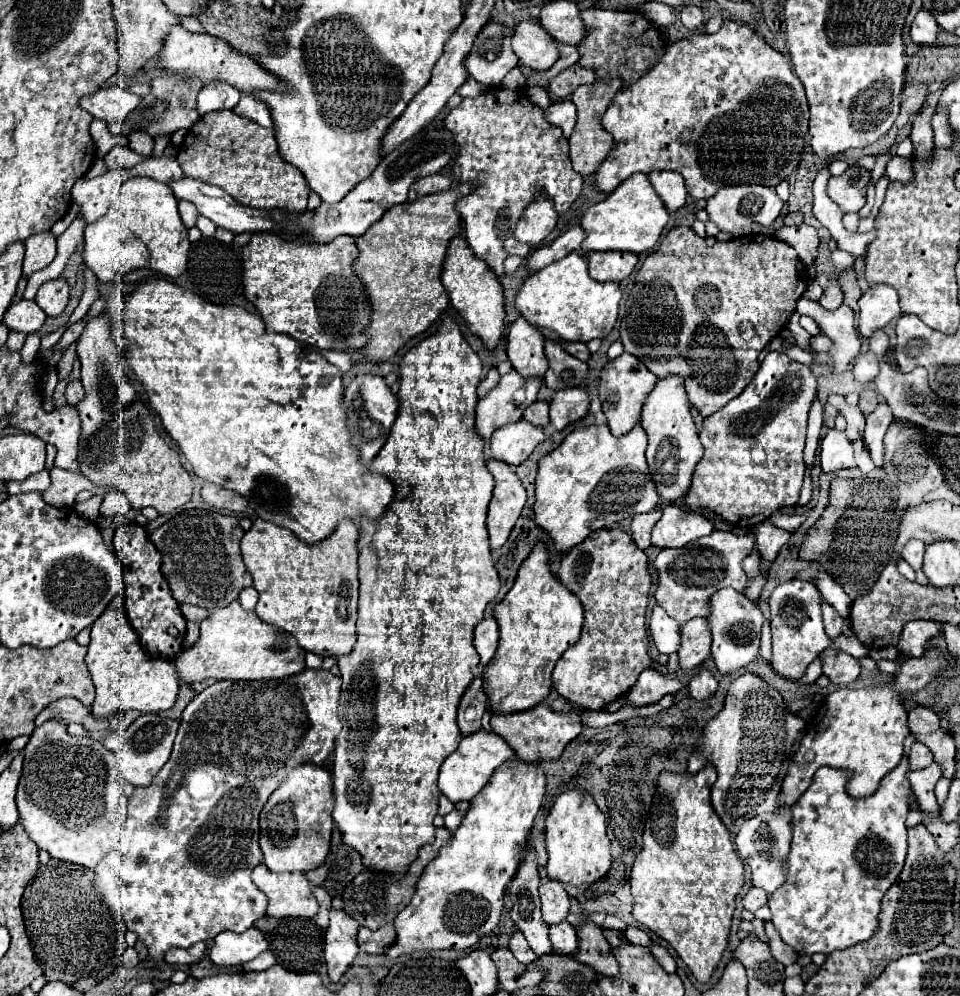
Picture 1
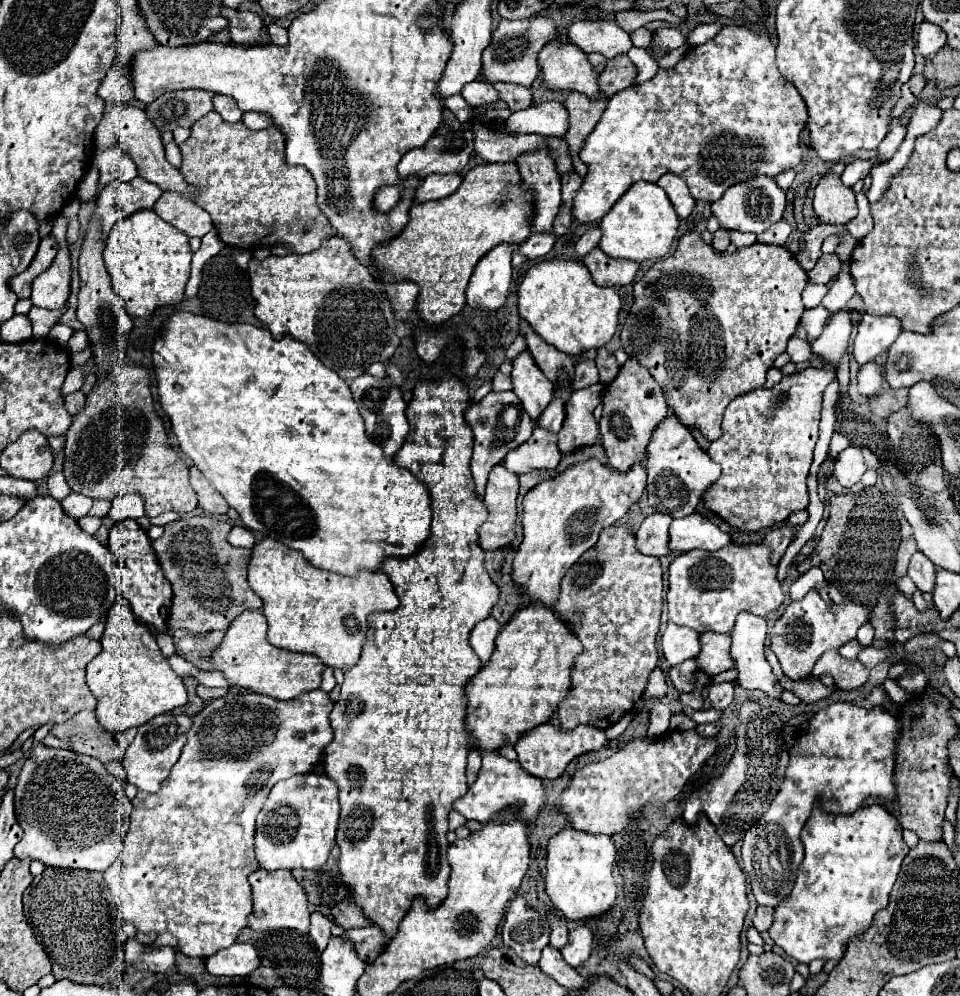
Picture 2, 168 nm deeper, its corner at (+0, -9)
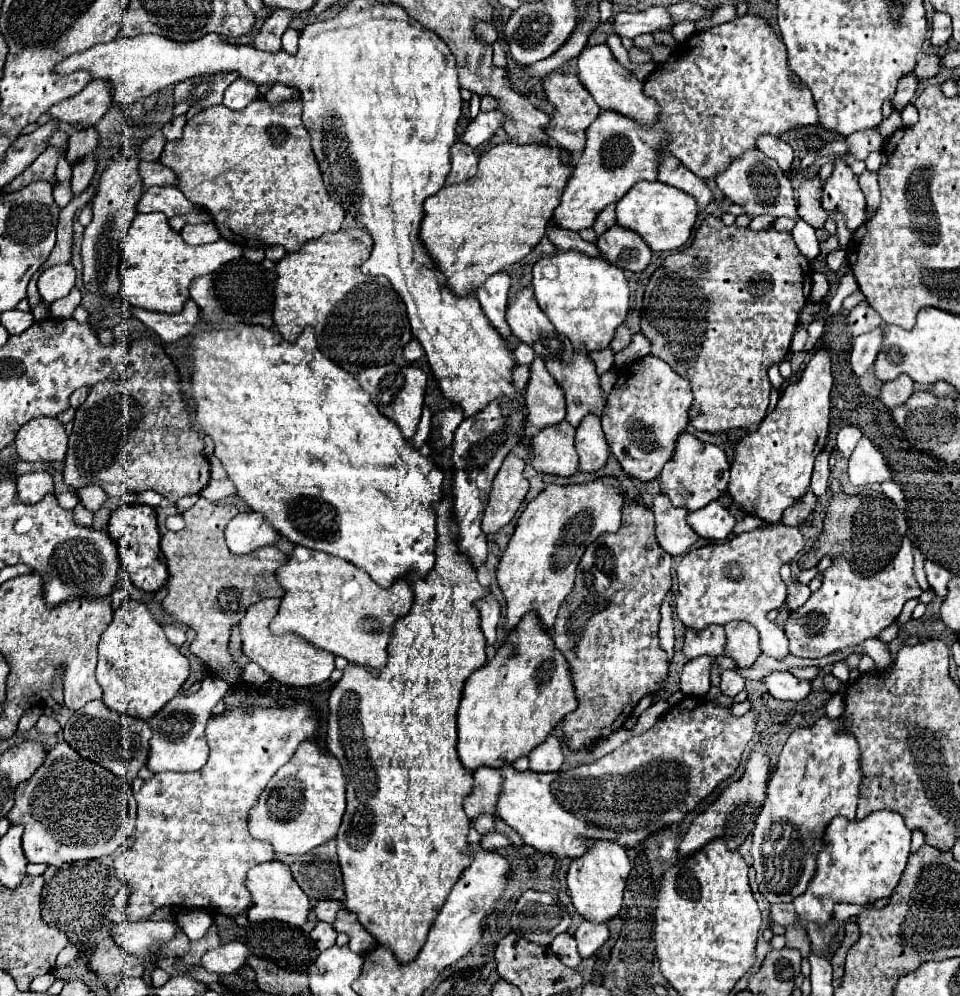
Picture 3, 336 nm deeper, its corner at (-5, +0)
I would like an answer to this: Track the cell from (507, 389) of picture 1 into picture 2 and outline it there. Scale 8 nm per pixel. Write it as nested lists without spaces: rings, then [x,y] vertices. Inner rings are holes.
[[[512,390],[490,392],[480,402],[472,404],[466,410],[464,418],[474,434],[474,454],[472,454],[470,470],[472,470],[472,478],[474,478],[474,486],[476,486],[476,496],[484,498],[484,488],[486,488],[486,480],[488,480],[490,470],[496,464],[500,464],[510,450],[524,444],[530,438],[534,426],[532,426],[532,420],[528,418],[526,410],[520,406],[520,400],[516,398],[516,394]]]

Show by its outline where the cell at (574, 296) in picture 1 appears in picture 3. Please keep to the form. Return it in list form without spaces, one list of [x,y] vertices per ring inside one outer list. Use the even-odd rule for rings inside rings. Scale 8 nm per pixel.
[[[579,251],[547,255],[533,265],[533,291],[539,307],[565,335],[571,345],[587,353],[609,347],[615,329],[625,321],[629,311],[629,281],[623,269],[609,265],[601,257],[589,257]]]

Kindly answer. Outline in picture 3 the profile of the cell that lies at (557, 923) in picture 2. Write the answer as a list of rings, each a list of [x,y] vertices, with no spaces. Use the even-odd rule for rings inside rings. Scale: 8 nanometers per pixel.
[[[569,933],[557,935],[557,937],[553,939],[553,943],[551,943],[551,949],[553,949],[553,953],[563,961],[563,965],[567,965],[567,967],[571,967],[571,969],[581,963],[581,957],[579,957],[579,953],[577,953],[577,943],[575,943],[573,935],[569,935]]]

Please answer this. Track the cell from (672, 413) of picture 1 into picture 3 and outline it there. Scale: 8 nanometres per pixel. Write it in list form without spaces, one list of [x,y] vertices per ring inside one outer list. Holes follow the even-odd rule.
[[[687,431],[681,433],[681,437],[677,437],[673,461],[665,463],[665,469],[661,471],[659,477],[661,493],[665,493],[673,501],[673,505],[685,507],[689,511],[697,511],[707,503],[715,501],[721,493],[725,493],[727,483],[729,483],[729,461],[725,451],[711,443],[699,441],[695,435]]]

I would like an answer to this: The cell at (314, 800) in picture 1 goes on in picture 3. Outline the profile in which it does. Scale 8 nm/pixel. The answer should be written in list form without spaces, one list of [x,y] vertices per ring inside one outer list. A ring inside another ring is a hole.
[[[305,741],[297,749],[293,759],[289,763],[285,763],[269,779],[267,787],[263,789],[263,793],[259,797],[257,807],[253,807],[253,811],[249,813],[249,831],[253,837],[269,841],[273,845],[273,851],[279,855],[289,855],[289,853],[303,855],[303,853],[309,853],[311,849],[319,847],[321,843],[335,839],[343,813],[345,813],[345,775],[343,775],[339,761],[331,753],[321,751],[315,741]]]

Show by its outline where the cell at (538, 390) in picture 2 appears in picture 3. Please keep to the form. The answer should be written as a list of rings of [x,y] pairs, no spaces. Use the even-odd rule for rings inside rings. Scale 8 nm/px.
[[[535,357],[531,363],[531,375],[525,389],[527,427],[529,435],[547,425],[555,425],[565,419],[565,397],[561,387],[545,369],[545,361]]]

